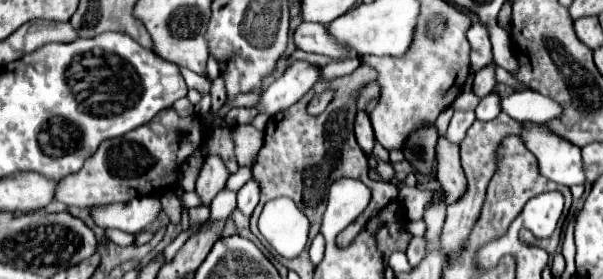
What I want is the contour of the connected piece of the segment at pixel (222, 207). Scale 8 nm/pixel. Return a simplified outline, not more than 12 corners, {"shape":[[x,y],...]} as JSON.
{"shape":[[224,189],[210,205],[212,219],[236,209],[236,193]]}

